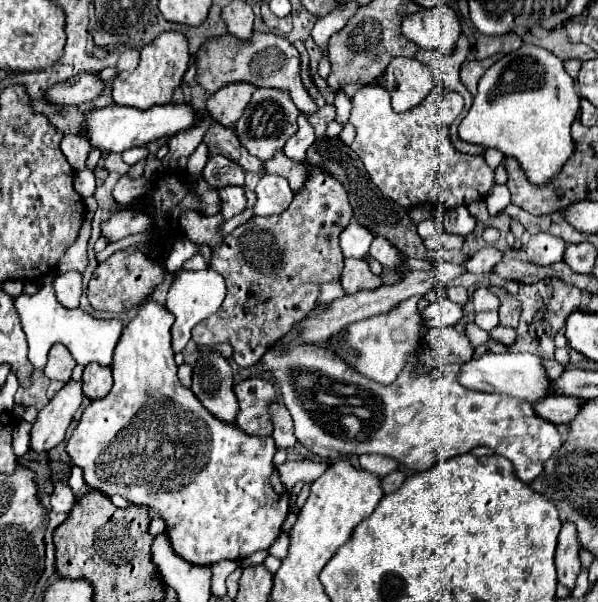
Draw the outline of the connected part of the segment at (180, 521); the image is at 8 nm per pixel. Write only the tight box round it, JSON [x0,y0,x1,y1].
[67,296,289,566]

